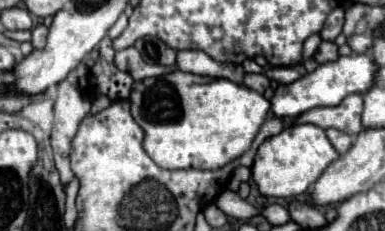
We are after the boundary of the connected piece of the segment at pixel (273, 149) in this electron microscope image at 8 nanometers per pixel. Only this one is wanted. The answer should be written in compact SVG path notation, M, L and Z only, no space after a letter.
M311 123L289 125L279 135L273 135L259 145L255 161L251 165L251 177L257 183L261 195L291 199L303 195L337 157L339 153L333 149L321 127Z

